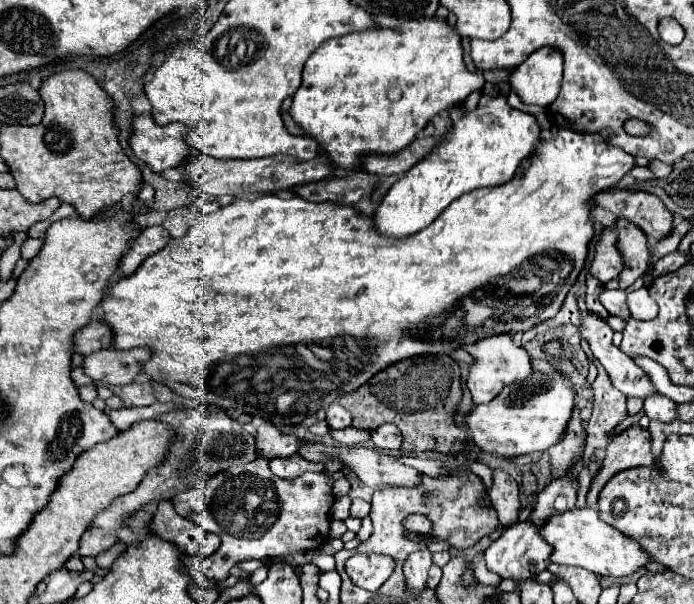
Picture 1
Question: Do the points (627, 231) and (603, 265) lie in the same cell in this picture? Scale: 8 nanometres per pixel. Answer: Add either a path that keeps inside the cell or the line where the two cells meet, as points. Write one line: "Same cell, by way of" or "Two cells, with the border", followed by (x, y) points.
Two cells, with the border (604, 285), (606, 282), (617, 278), (624, 269), (624, 259), (617, 247), (618, 235), (616, 229)

